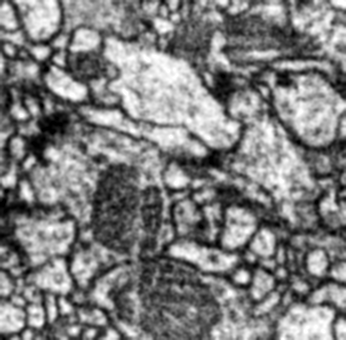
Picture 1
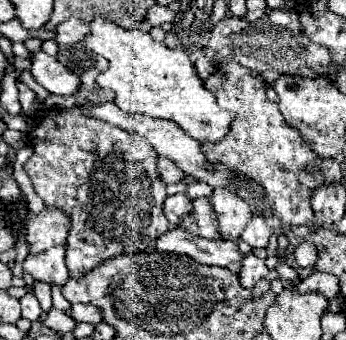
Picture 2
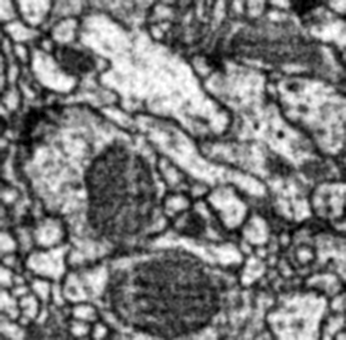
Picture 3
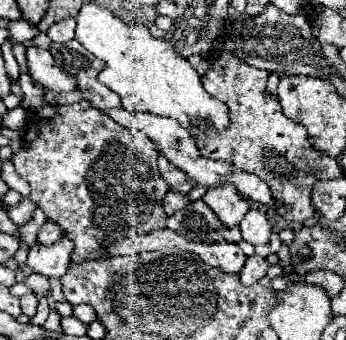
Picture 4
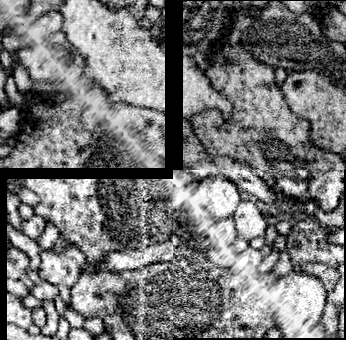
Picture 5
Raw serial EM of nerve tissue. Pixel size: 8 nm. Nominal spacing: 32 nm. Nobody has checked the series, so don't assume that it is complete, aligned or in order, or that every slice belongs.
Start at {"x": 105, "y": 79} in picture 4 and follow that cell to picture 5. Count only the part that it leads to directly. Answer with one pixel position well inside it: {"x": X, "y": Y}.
{"x": 121, "y": 55}

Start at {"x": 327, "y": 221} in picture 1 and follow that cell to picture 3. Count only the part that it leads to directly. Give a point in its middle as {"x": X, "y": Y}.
{"x": 329, "y": 200}

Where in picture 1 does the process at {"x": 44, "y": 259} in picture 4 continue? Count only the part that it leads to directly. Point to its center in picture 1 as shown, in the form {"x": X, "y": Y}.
{"x": 53, "y": 277}

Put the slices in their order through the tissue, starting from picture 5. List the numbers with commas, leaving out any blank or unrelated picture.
5, 4, 3, 2, 1

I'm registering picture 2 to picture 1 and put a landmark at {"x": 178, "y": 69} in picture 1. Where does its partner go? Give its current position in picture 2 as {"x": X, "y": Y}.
{"x": 173, "y": 60}

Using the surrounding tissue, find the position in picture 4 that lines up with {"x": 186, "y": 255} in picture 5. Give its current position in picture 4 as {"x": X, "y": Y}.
{"x": 184, "y": 254}

